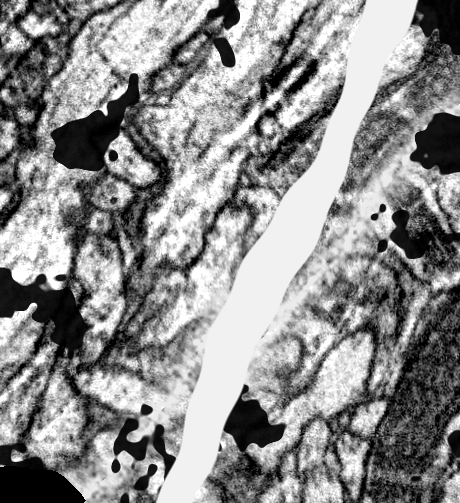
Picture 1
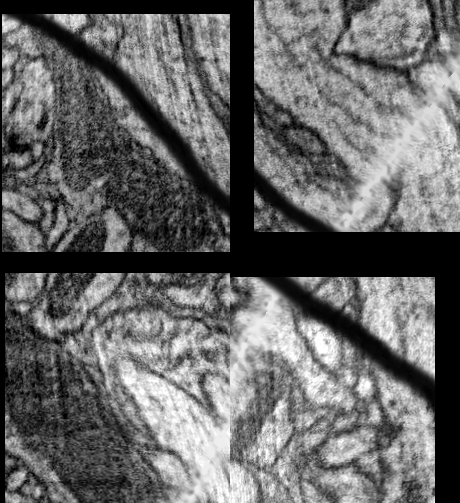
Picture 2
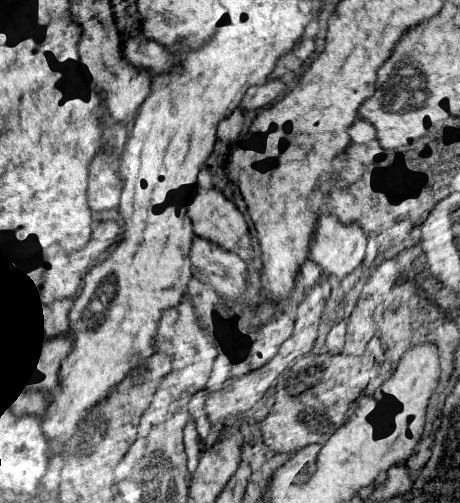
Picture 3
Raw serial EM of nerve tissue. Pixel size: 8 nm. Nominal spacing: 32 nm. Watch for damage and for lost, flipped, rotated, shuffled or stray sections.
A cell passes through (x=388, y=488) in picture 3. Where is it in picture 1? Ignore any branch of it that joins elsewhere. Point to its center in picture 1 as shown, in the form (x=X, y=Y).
(x=367, y=417)

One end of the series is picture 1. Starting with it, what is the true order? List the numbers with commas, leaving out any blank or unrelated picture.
1, 2, 3

